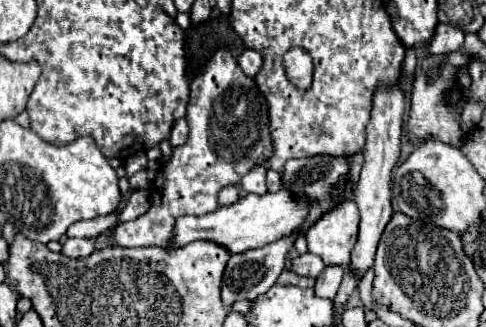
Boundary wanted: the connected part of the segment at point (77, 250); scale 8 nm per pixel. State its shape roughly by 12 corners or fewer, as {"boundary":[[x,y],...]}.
{"boundary":[[68,239],[62,253],[88,257],[94,251],[92,239]]}

